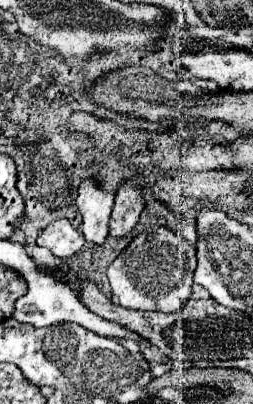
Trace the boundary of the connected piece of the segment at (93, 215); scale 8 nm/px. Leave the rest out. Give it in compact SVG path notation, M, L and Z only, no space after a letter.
M86 180L78 188L76 206L82 214L80 232L84 234L86 242L102 246L108 236L108 220L114 206L114 192L104 190L104 186L98 186L92 180Z

